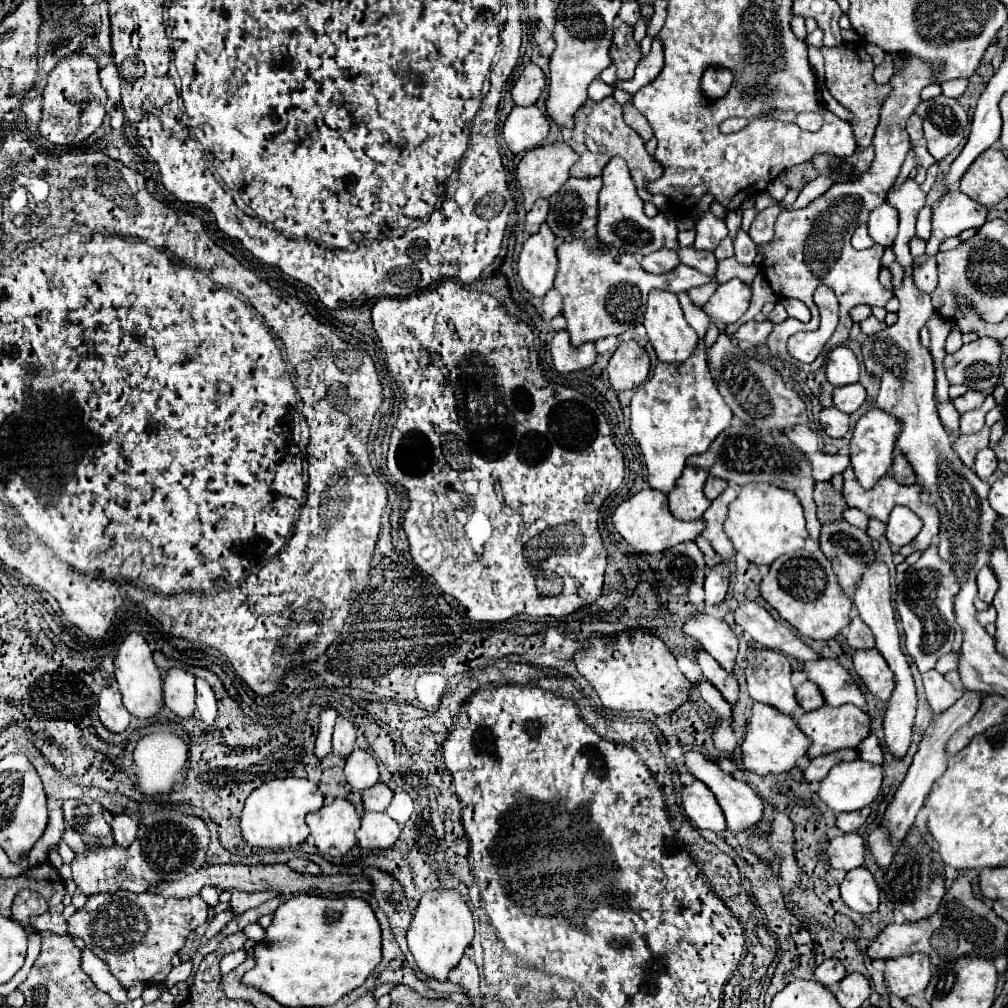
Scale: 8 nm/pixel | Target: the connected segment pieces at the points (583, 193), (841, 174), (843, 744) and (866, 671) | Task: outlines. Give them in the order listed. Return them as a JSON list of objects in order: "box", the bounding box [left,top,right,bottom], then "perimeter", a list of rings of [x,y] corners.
[{"box":[546,177,600,239],"perimeter":[[[570,177],[564,183],[564,189],[550,197],[550,211],[546,223],[556,237],[574,239],[596,225],[600,187],[600,177]]]},{"box":[810,147,874,181],"perimeter":[[[866,147],[856,151],[852,157],[836,157],[830,153],[820,153],[810,159],[818,175],[826,175],[832,181],[854,181],[858,179],[872,163],[874,157],[874,147]]]},{"box":[798,705,870,759],"perimeter":[[[822,705],[820,709],[814,709],[810,713],[800,715],[798,719],[798,727],[812,739],[812,745],[808,747],[808,757],[814,759],[822,753],[832,753],[838,749],[856,749],[856,745],[870,735],[870,719],[868,715],[858,709],[856,705],[840,705],[840,707],[830,707],[830,705]]]},{"box":[852,649,892,701],"perimeter":[[[870,649],[864,653],[854,653],[852,663],[860,681],[868,687],[868,691],[876,699],[888,701],[892,693],[892,671],[888,669],[884,657],[880,657],[876,649]]]}]

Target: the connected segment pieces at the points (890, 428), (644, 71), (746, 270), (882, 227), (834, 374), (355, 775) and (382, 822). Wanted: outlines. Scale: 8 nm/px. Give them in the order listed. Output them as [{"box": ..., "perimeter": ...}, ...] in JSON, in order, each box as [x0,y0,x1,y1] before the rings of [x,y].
[{"box":[850,409,900,489],"perimeter":[[[870,409],[856,423],[856,429],[850,441],[850,465],[864,489],[872,489],[890,471],[892,451],[894,451],[892,445],[896,441],[896,433],[900,433],[900,425],[896,425],[896,419],[892,415],[880,409]]]},{"box":[615,37,664,95],"perimeter":[[[654,37],[652,51],[636,67],[636,75],[630,81],[617,80],[615,86],[618,89],[628,91],[628,93],[634,95],[640,87],[644,87],[652,79],[656,79],[656,75],[662,71],[662,67],[664,67],[664,45],[662,45],[662,41],[658,37]]]},{"box":[716,257,758,285],"perimeter":[[[730,257],[730,259],[726,259],[724,263],[718,265],[716,281],[724,283],[724,281],[730,281],[730,279],[742,279],[746,285],[750,285],[756,275],[758,275],[758,267],[756,265],[748,265],[746,267],[742,263],[738,263],[734,257]]]},{"box":[868,201,898,247],"perimeter":[[[884,201],[870,213],[868,233],[878,245],[890,247],[896,239],[896,231],[898,231],[898,211],[888,201]]]},{"box":[826,345,860,387],"perimeter":[[[844,345],[832,349],[832,353],[828,355],[828,361],[826,361],[828,381],[834,387],[840,387],[840,385],[856,383],[858,375],[860,375],[860,365],[858,365],[856,355]]]},{"box":[344,747,380,793],"perimeter":[[[356,747],[356,749],[350,753],[350,757],[346,759],[344,775],[346,775],[348,785],[350,785],[354,791],[358,791],[358,793],[374,787],[374,785],[378,783],[378,779],[380,779],[376,759],[374,759],[370,753],[366,753],[366,751],[358,749],[358,747]]]},{"box":[358,813,400,849],"perimeter":[[[366,813],[358,829],[358,843],[364,849],[390,849],[400,837],[400,825],[386,813]]]}]

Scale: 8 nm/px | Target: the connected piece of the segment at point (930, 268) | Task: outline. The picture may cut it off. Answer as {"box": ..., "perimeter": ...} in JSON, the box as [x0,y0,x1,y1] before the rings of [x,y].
{"box":[913,259,938,293],"perimeter":[[[928,259],[926,265],[918,267],[913,271],[913,277],[916,279],[916,287],[922,291],[922,293],[932,293],[938,285],[938,273],[936,273],[936,259]]]}

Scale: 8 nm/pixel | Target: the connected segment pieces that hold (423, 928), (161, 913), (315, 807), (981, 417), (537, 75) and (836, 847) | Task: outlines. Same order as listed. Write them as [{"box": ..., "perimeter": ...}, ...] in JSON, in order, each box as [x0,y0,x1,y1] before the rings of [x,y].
[{"box":[408,891,474,981],"perimeter":[[[430,891],[420,899],[414,919],[408,929],[408,949],[420,971],[436,981],[446,981],[470,947],[474,937],[472,913],[458,895],[458,891]]]},{"box":[68,893,208,989],"perimeter":[[[98,893],[68,919],[68,935],[80,937],[86,947],[110,967],[110,973],[122,983],[122,987],[130,989],[134,981],[146,985],[164,981],[172,969],[172,955],[184,947],[190,931],[202,925],[206,917],[208,905],[198,895],[168,901],[156,897],[156,893]]]},{"box":[240,779,322,849],"perimeter":[[[274,779],[250,793],[250,797],[244,803],[242,815],[240,815],[240,831],[242,839],[258,849],[294,849],[306,841],[310,835],[310,829],[306,825],[306,815],[316,813],[322,809],[322,793],[318,791],[318,785],[308,779]]]},{"box":[960,394,996,435],"perimeter":[[[989,394],[980,409],[976,409],[972,413],[966,413],[966,415],[960,415],[960,429],[962,429],[962,433],[970,435],[970,433],[982,431],[982,427],[985,425],[986,414],[996,405],[995,398],[992,394]]]},{"box":[512,63,546,105],"perimeter":[[[534,63],[526,65],[524,71],[520,73],[518,81],[512,87],[512,99],[516,105],[534,105],[536,99],[542,95],[542,89],[546,87],[546,77],[542,69]]]},{"box":[826,833,864,869],"perimeter":[[[858,833],[838,835],[828,843],[826,857],[832,869],[856,869],[864,863],[864,839]]]}]

